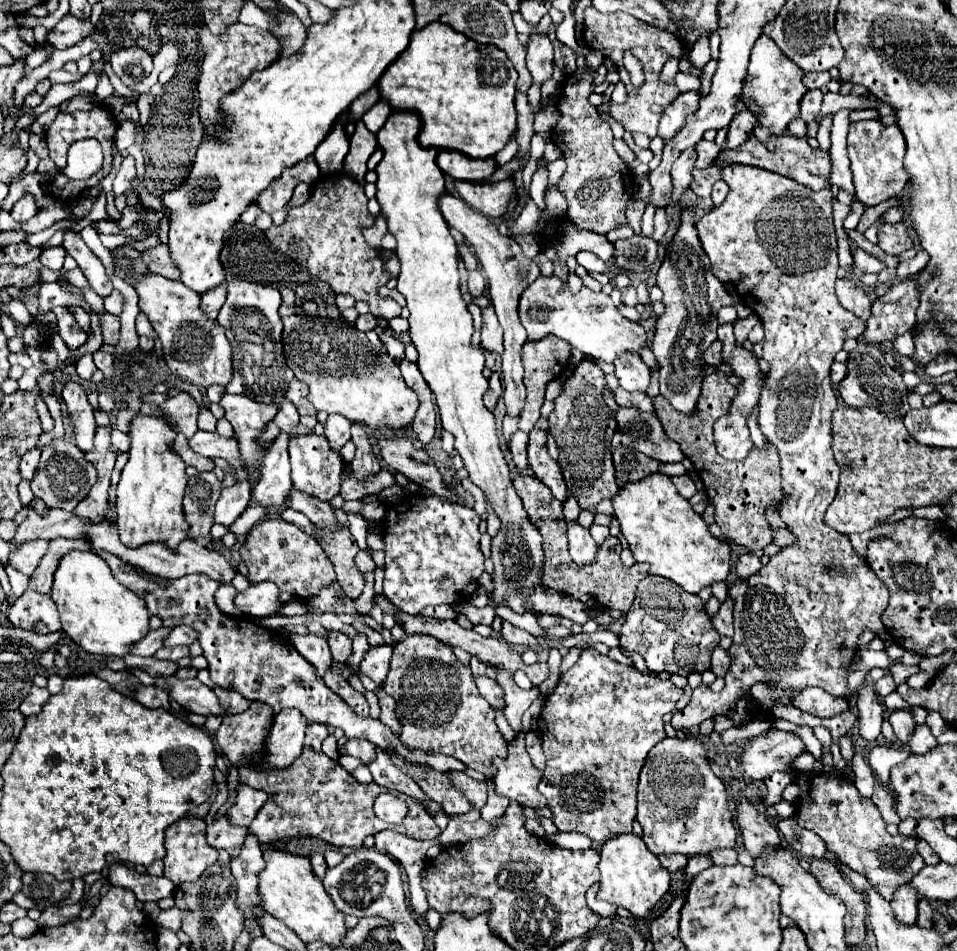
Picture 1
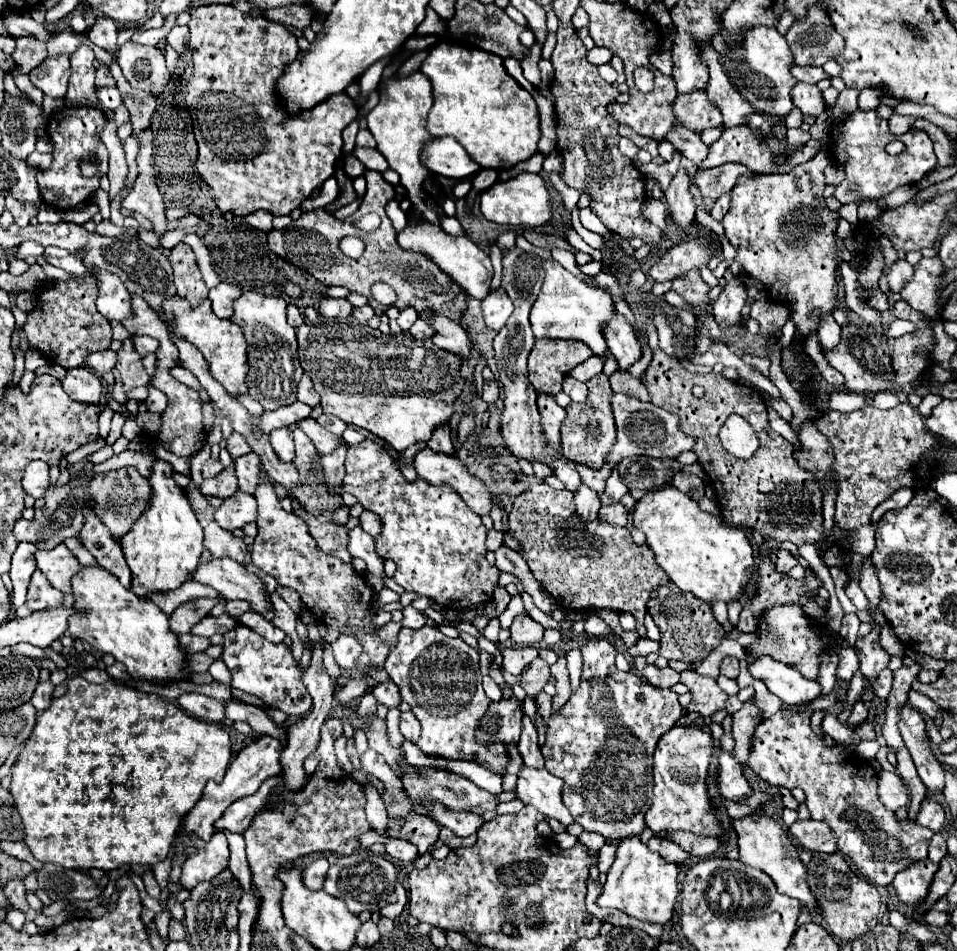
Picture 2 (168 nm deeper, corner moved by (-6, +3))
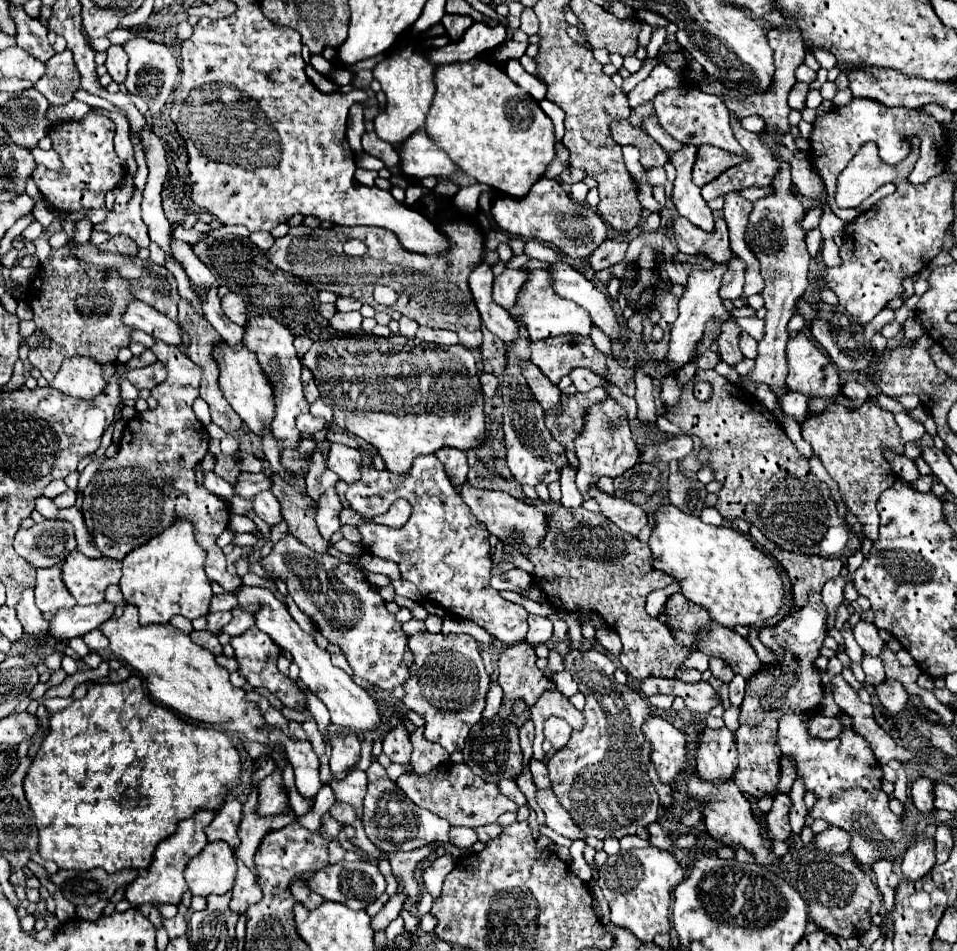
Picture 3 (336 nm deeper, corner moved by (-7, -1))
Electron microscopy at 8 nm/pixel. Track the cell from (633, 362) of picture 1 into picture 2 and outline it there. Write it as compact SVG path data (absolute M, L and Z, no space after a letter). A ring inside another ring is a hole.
M623 315L613 317L605 327L605 341L609 351L615 355L621 371L629 371L629 367L641 359L639 339Z

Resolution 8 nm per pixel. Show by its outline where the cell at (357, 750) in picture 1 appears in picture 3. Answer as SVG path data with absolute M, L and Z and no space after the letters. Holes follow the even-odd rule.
M372 761L370 769L366 773L368 773L368 791L364 797L362 823L364 823L364 831L366 831L368 839L380 851L384 851L384 853L412 851L412 849L424 847L426 843L432 843L432 841L446 843L450 839L448 821L414 805L404 793L400 793L400 787L388 779L386 769L378 761Z

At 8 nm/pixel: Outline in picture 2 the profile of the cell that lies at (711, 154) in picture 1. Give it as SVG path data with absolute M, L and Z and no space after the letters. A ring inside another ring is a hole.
M677 129L667 133L667 141L673 143L677 151L681 151L687 159L691 159L695 165L701 165L701 161L707 157L707 145L701 141L699 133L691 133L689 129Z

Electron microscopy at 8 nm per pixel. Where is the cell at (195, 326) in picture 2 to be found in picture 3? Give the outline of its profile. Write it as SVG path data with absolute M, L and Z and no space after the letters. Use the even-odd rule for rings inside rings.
M222 345L216 353L216 361L220 365L220 389L232 409L238 413L238 417L248 425L248 429L262 437L262 429L270 429L272 417L274 417L274 393L272 383L268 381L266 373L262 373L262 367L256 361L256 355L252 355L246 347L240 351L234 351L228 345Z

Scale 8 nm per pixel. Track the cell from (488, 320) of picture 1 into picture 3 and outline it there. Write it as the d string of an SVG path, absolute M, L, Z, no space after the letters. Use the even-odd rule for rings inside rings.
M506 269L502 275L494 279L492 299L504 309L510 309L512 305L516 305L516 293L520 291L524 281L526 281L526 273L522 269Z

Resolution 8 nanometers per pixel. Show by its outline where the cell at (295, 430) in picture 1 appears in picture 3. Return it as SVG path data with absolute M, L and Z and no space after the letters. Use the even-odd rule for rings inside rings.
M334 443L328 455L328 469L332 469L342 481L352 483L360 479L360 449L352 449L340 443Z

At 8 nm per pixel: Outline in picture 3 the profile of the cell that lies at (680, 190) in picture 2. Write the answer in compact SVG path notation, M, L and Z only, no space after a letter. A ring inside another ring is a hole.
M678 217L674 219L674 239L680 253L688 255L704 255L710 261L728 261L733 259L730 253L730 241L727 225L724 219L716 220L713 232L707 233L692 225L688 219Z

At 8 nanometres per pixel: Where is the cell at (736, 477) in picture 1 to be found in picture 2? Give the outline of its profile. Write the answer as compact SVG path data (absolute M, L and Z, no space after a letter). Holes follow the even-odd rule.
M661 347L653 349L653 361L645 371L645 387L651 395L651 401L675 413L679 417L679 429L695 439L693 453L699 457L703 471L715 489L715 501L723 513L725 523L759 531L765 539L775 539L779 543L791 541L795 545L803 545L821 543L825 539L821 527L823 493L817 487L813 475L795 463L793 445L787 439L781 435L761 435L771 433L771 427L767 423L767 407L757 389L729 381L721 373L685 373L677 357L667 355ZM693 385L703 385L705 397L697 399L691 393ZM731 413L747 419L747 423L759 435L761 445L749 459L737 459L729 455L719 441L719 429Z

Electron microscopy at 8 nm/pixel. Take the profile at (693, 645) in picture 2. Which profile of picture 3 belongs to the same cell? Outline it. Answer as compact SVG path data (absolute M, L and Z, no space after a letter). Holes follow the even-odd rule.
M674 593L668 603L666 603L668 615L672 617L670 621L670 629L674 633L674 637L684 643L686 647L692 647L692 639L696 635L696 631L700 631L704 625L710 623L710 615L706 609L702 609L700 605L688 601L684 597L684 593Z

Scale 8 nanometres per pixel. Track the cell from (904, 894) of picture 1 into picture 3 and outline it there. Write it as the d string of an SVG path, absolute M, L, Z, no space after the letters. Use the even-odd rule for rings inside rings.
M920 837L916 845L910 845L906 849L904 861L902 861L902 873L906 879L920 879L932 869L934 863L936 863L934 839Z

